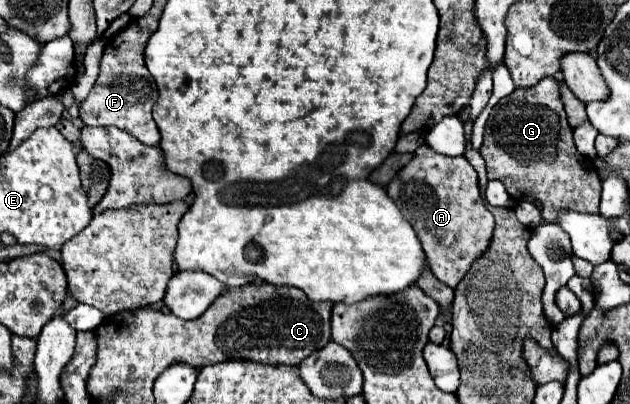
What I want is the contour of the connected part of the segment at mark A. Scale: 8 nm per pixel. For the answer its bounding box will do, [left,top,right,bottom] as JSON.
[387,145,495,289]

